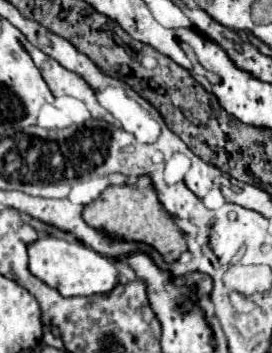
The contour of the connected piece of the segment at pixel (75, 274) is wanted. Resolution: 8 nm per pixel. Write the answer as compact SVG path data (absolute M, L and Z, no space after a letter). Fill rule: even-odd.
M42 236L28 246L30 272L46 282L50 288L58 288L62 296L92 296L92 294L110 294L118 286L118 266L112 258L98 254L96 250L66 242L52 236Z

